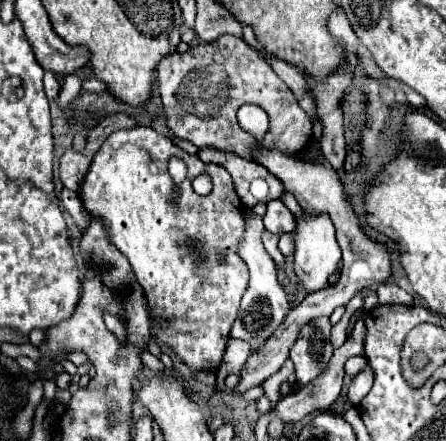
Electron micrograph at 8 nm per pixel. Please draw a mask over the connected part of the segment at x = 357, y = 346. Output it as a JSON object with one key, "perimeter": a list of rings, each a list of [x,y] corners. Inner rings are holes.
{"perimeter":[[[358,318],[356,324],[354,324],[354,330],[352,330],[352,334],[350,334],[350,338],[348,338],[340,348],[334,350],[334,354],[332,354],[332,358],[330,358],[326,370],[324,370],[316,380],[312,380],[310,384],[302,386],[300,392],[284,396],[284,398],[278,402],[278,406],[276,406],[276,414],[278,414],[284,422],[298,422],[298,420],[306,418],[306,416],[312,414],[312,412],[330,408],[330,406],[336,402],[336,398],[340,396],[342,378],[344,378],[344,362],[346,362],[348,358],[352,358],[352,356],[364,356],[364,338],[366,338],[366,326],[364,326],[364,320]]]}

